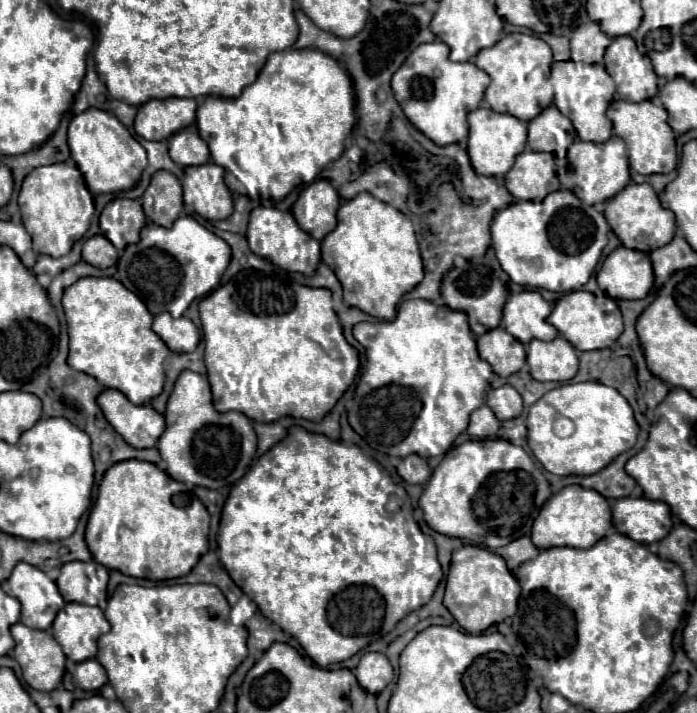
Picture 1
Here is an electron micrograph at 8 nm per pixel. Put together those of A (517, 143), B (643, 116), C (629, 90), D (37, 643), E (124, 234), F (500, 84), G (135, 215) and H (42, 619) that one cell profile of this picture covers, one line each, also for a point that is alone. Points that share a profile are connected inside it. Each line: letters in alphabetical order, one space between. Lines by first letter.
A
B
C
D
E G
F
H

